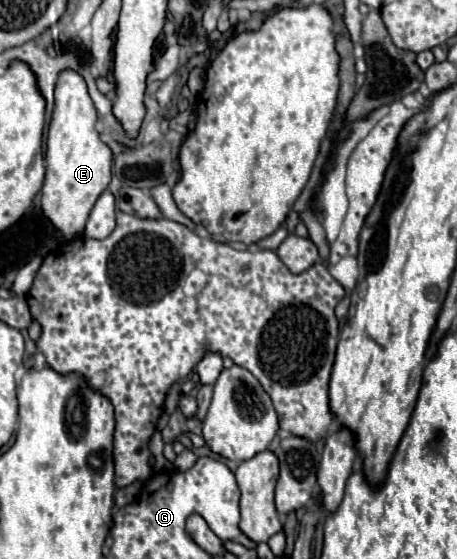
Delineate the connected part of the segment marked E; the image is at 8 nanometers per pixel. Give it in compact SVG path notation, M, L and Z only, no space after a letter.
M63 71L55 87L55 107L49 125L47 153L45 153L47 177L41 191L43 215L53 223L57 241L61 243L83 235L87 217L95 201L111 181L113 155L111 149L99 139L95 123L97 111L87 93L83 77L77 75L75 71Z

